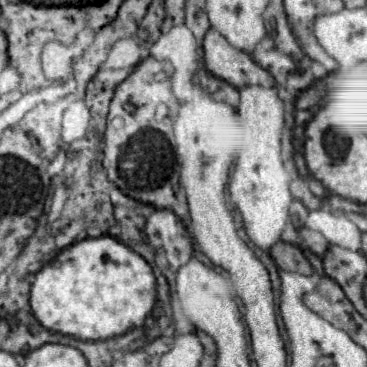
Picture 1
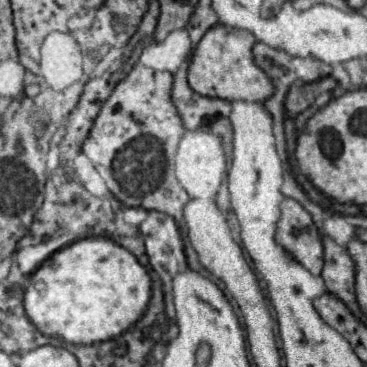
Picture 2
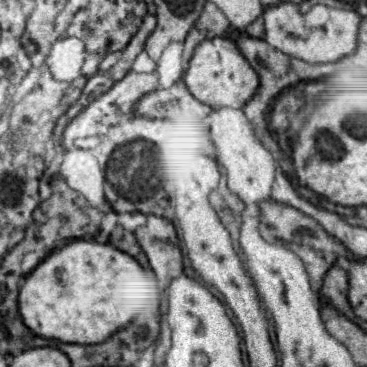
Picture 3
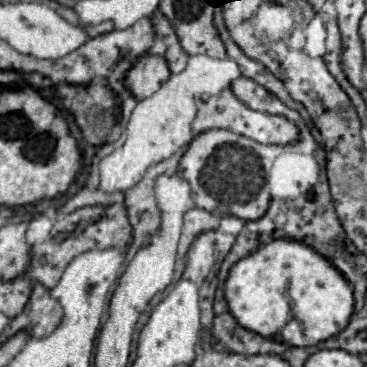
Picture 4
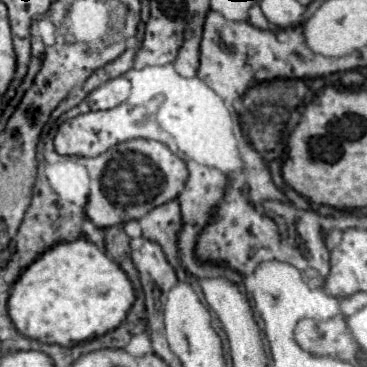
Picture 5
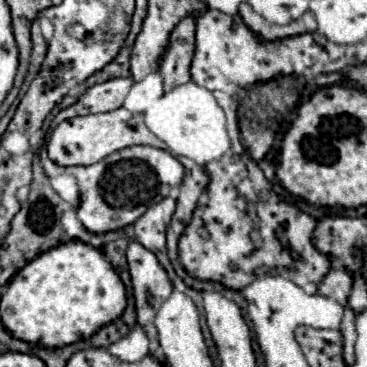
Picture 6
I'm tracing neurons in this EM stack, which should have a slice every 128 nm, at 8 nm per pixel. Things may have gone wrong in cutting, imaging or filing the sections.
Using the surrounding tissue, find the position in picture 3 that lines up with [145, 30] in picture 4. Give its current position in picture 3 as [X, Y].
[221, 30]

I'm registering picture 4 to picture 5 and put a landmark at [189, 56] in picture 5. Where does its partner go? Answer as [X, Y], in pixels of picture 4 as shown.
[177, 56]

